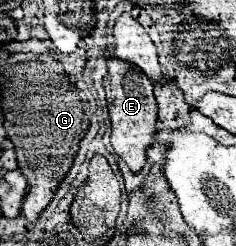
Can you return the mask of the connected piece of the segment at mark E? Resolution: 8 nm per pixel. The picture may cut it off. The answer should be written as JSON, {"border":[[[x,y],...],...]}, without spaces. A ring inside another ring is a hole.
{"border":[[[117,58],[107,60],[109,72],[103,80],[107,102],[109,102],[109,116],[111,116],[111,144],[115,152],[125,160],[133,174],[141,172],[145,166],[145,152],[153,144],[157,134],[157,102],[153,96],[153,82],[137,70],[137,66],[129,62],[121,62]]]}

